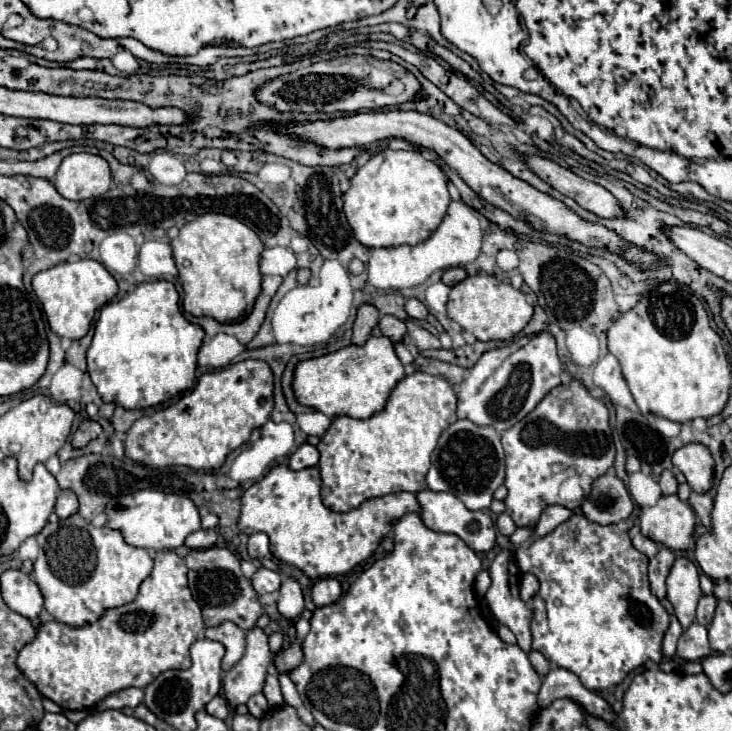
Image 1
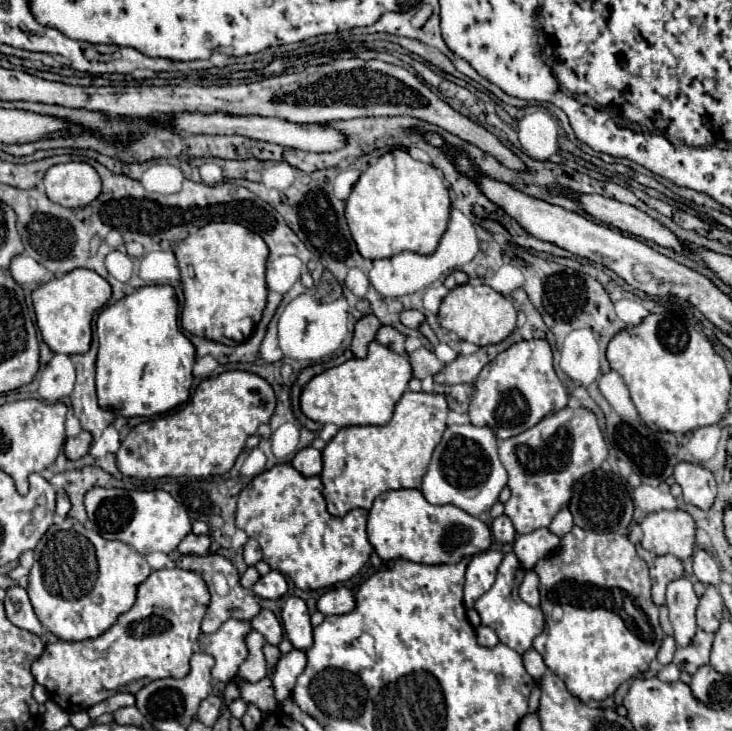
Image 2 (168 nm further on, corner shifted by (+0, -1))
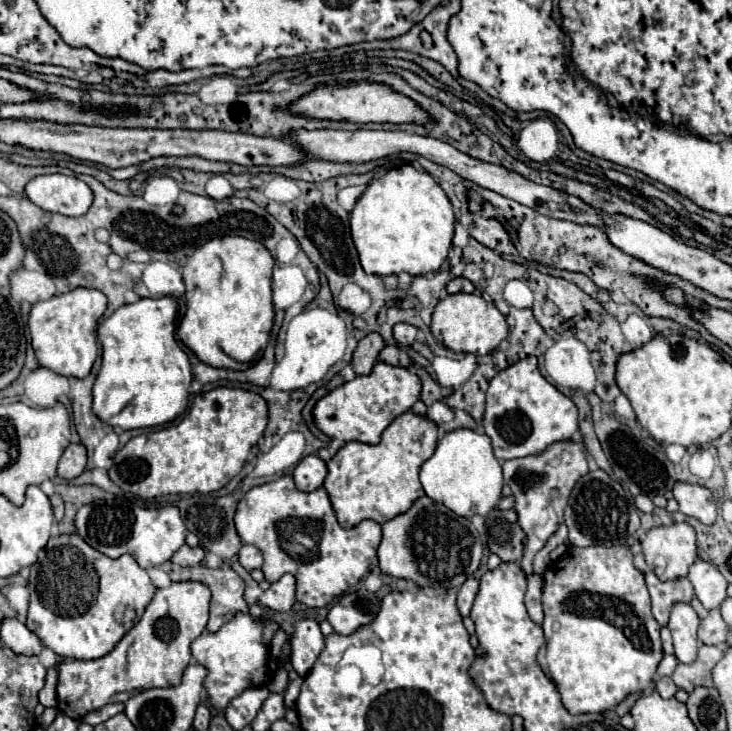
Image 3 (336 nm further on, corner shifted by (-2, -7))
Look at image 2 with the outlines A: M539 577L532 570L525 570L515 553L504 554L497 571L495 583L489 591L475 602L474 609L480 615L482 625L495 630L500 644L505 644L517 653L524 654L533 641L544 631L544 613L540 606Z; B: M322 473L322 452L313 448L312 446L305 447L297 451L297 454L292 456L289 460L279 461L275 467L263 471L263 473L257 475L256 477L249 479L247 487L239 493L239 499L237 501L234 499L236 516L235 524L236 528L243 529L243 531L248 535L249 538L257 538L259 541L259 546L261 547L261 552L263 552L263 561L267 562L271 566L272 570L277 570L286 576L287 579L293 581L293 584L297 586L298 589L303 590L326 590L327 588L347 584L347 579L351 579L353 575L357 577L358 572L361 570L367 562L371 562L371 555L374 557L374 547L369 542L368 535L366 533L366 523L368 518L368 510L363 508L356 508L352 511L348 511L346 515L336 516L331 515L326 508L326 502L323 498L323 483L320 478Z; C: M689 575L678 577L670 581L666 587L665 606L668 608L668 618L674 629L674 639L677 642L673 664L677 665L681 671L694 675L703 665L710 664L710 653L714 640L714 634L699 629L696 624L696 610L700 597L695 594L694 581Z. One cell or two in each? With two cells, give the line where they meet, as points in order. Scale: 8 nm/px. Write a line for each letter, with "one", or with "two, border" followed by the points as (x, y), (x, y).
A: two, border (526, 570), (519, 583), (518, 594), (527, 603), (538, 607)
B: two, border (289, 460), (303, 474), (307, 476), (316, 474), (319, 476)
C: two, border (698, 628), (687, 644), (678, 647)

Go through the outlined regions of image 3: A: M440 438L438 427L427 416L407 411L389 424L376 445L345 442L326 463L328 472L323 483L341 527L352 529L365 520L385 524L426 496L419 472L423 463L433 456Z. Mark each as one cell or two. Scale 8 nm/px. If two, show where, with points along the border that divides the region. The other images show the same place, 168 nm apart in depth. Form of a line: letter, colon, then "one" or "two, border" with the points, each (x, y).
A: one

